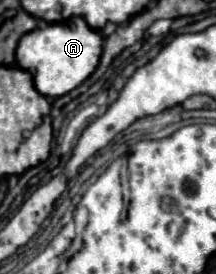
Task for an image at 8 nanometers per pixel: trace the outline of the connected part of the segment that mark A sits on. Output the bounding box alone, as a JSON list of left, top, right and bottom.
[17,17,103,97]

